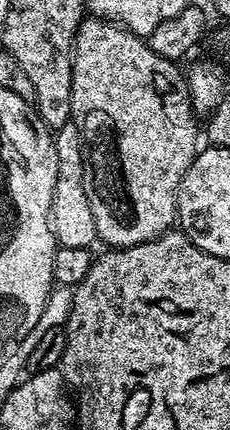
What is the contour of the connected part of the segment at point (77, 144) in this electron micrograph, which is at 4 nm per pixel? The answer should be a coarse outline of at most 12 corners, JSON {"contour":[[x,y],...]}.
{"contour":[[72,122],[56,129],[49,224],[60,246],[92,249],[85,150]]}

